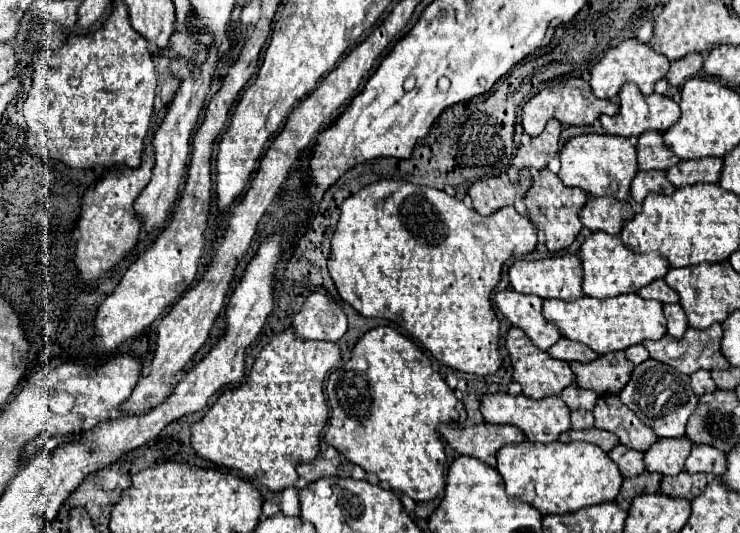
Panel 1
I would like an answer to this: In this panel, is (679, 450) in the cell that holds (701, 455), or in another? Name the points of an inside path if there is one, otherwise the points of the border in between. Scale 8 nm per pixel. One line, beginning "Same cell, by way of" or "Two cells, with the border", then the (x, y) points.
Two cells, with the border (684, 470), (687, 457), (689, 457), (689, 455), (691, 454), (694, 444)

